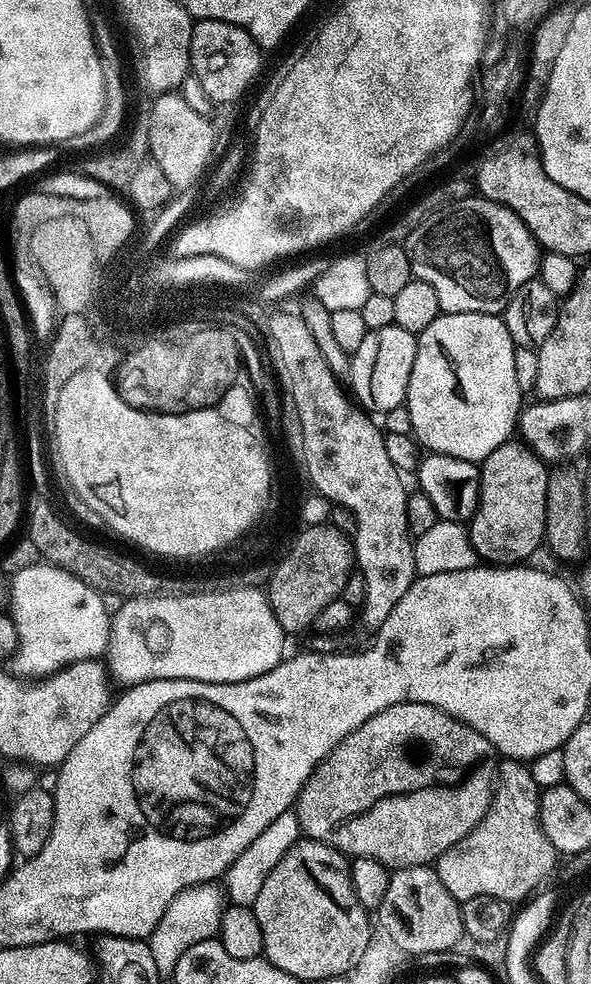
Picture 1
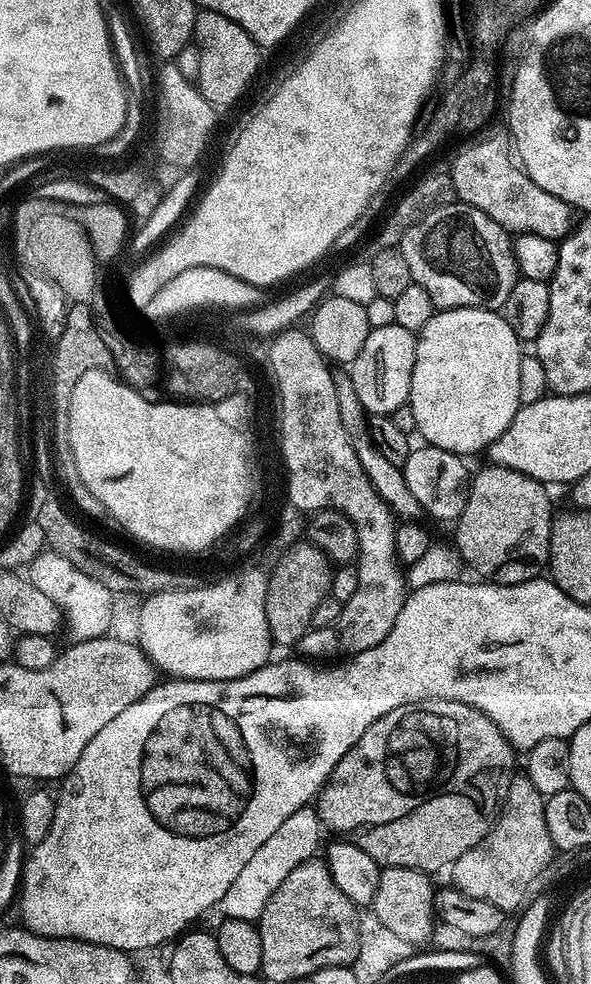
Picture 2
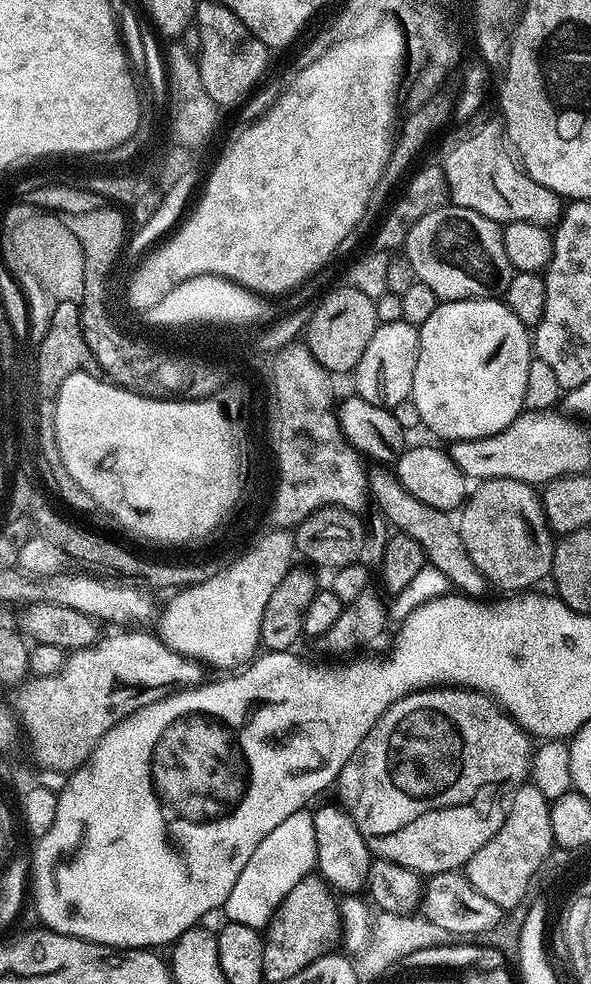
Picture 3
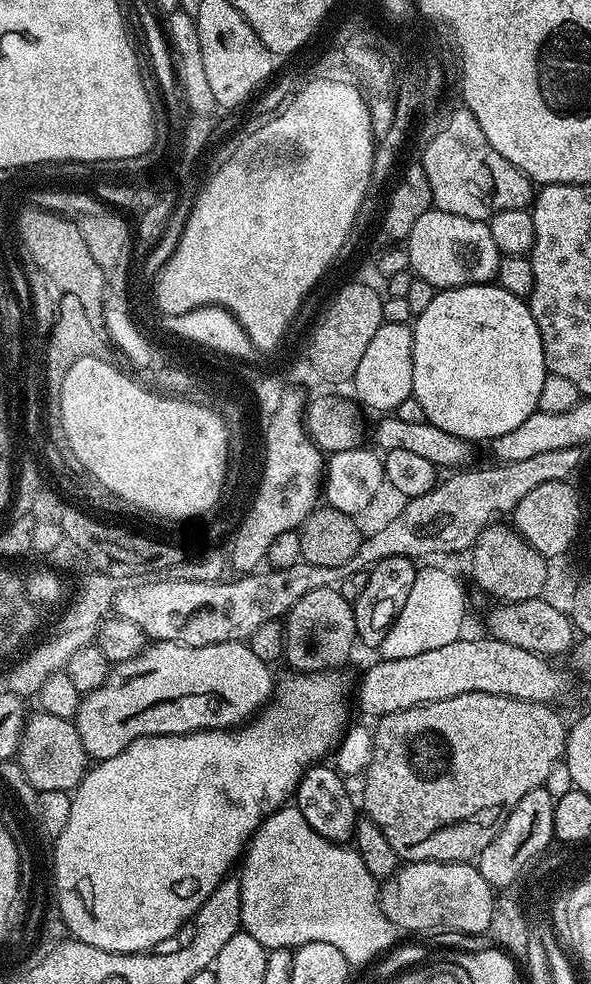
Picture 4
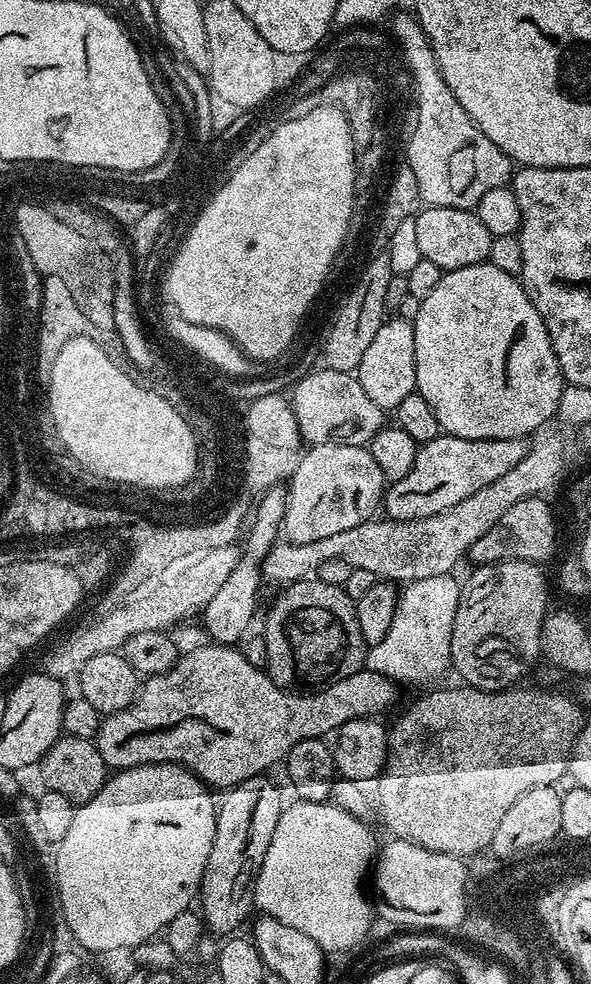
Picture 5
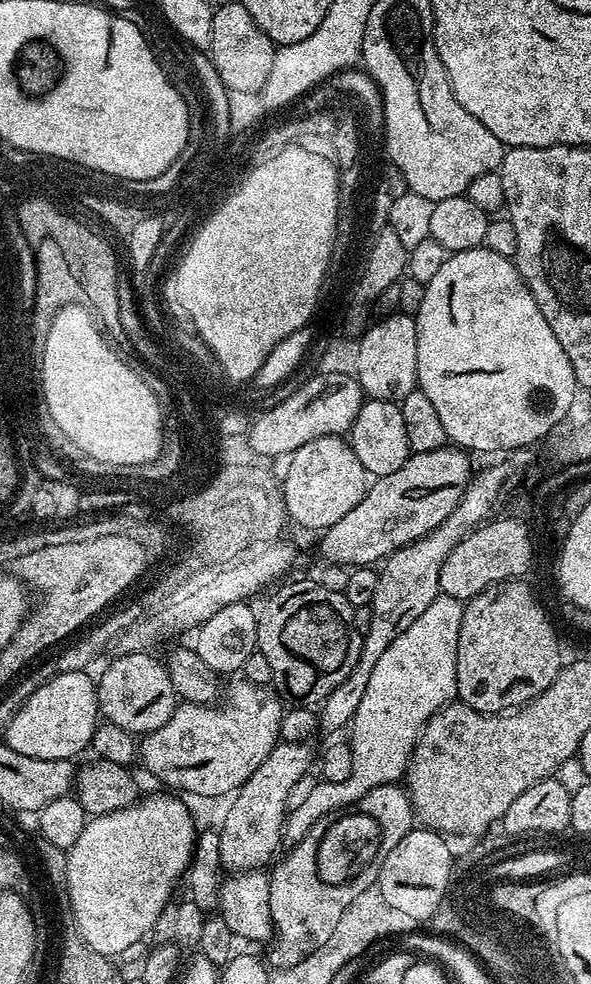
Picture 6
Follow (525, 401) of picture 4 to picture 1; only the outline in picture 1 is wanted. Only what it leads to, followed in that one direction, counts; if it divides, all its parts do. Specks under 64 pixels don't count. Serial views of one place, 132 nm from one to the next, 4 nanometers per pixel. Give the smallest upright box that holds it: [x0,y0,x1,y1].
[406,312,522,462]

